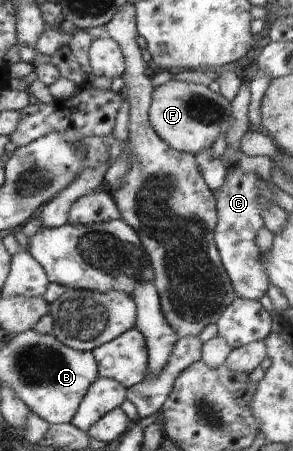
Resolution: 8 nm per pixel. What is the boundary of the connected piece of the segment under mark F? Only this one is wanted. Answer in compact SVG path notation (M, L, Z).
M171 79L153 88L149 106L149 121L156 134L178 152L198 154L201 150L212 146L218 134L227 133L233 122L231 116L231 102L221 93L213 92L209 87L200 83L189 83Z

